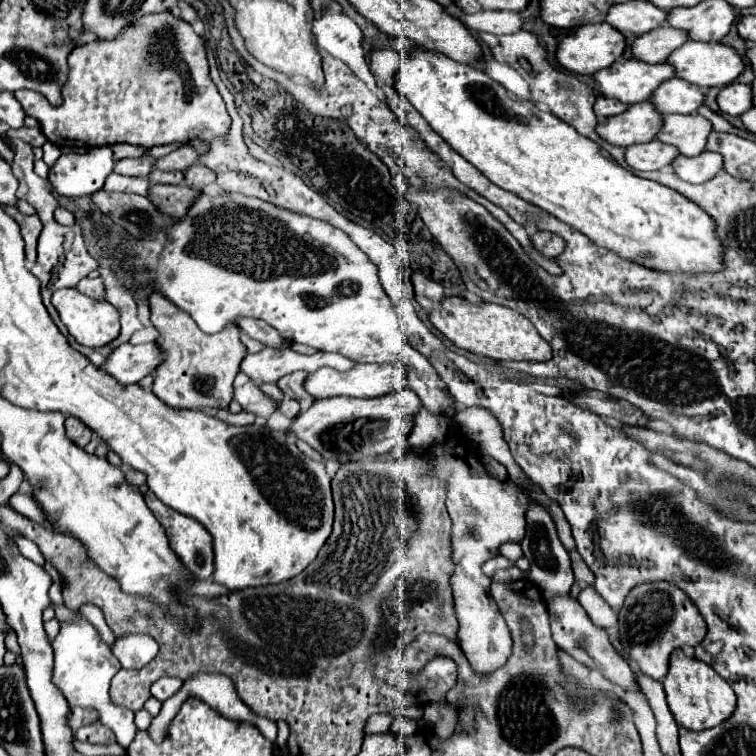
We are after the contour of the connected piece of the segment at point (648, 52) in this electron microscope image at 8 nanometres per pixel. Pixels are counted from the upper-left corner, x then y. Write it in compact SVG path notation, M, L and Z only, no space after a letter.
M660 26L636 38L636 42L632 44L632 54L638 60L658 64L658 62L666 62L668 56L684 42L688 42L688 32L682 32L672 26Z

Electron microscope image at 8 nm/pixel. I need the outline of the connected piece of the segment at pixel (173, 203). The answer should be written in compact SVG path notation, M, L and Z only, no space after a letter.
M160 184L160 186L152 186L152 196L148 198L154 204L160 204L160 208L168 212L168 216L182 218L184 212L190 210L190 206L196 202L198 196L200 192L196 192L194 188L188 188L186 184L180 184L180 186Z

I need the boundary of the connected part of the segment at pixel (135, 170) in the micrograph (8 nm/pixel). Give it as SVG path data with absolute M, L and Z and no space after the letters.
M144 156L144 158L124 158L124 160L118 160L114 170L118 174L124 174L124 176L148 176L152 166L154 166L156 158L154 156Z

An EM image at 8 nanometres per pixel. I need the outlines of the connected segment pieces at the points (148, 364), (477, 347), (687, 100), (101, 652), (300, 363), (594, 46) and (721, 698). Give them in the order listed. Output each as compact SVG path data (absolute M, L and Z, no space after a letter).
M154 342L150 344L122 344L106 356L100 370L116 378L120 384L134 384L140 382L146 374L150 374L162 360L160 350Z
M450 296L440 302L436 310L430 312L430 322L458 348L468 352L494 358L494 360L528 360L528 362L548 362L552 358L550 344L532 328L532 322L510 308L498 304L474 306L464 298Z
M672 78L650 98L662 114L694 114L706 100L706 92L696 84L688 84L680 78Z
M78 618L74 622L62 622L58 636L52 640L52 648L54 648L52 682L62 690L68 704L98 710L100 722L112 728L112 732L116 734L116 742L122 748L128 748L138 732L134 726L134 712L128 708L118 708L110 702L108 688L112 676L120 670L120 662L112 656L110 646L100 638L98 630L84 618Z
M264 348L256 354L248 354L240 370L246 372L254 382L278 382L280 376L286 376L294 370L306 370L316 372L318 368L328 366L338 372L344 372L352 366L356 366L354 360L348 360L338 353L316 352L308 355L298 354L292 348Z
M606 22L600 24L586 24L568 34L558 50L556 50L556 60L560 62L562 68L574 74L596 74L600 68L608 68L616 58L624 54L626 48L626 36L620 34L616 28L612 28Z
M680 648L670 656L670 670L664 678L664 690L670 712L674 714L678 726L684 726L688 730L712 728L724 722L736 708L736 696L728 682L710 664L686 656Z

